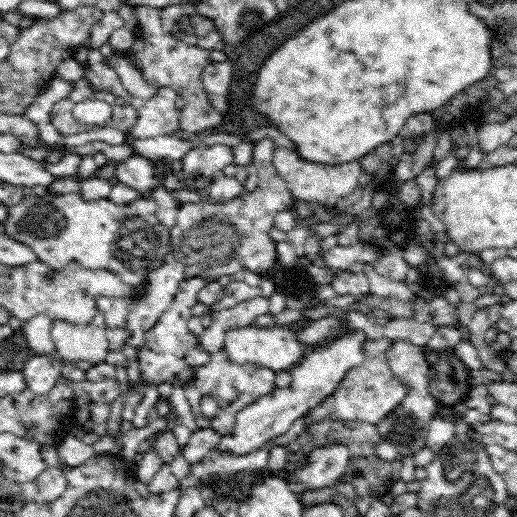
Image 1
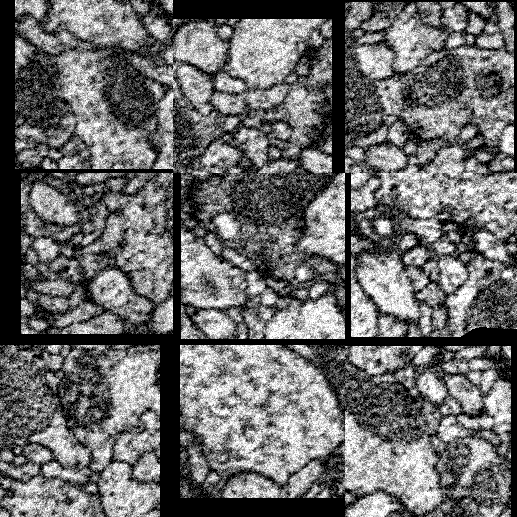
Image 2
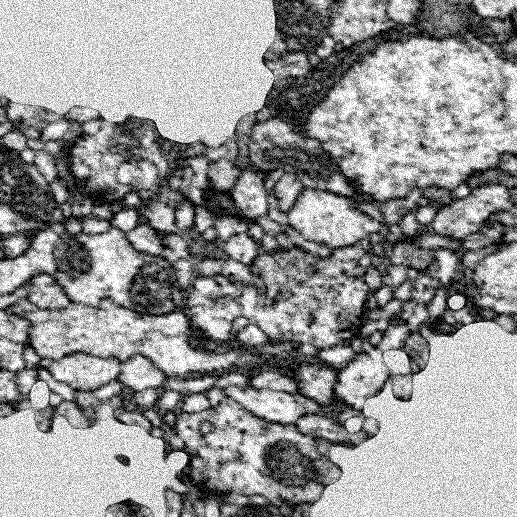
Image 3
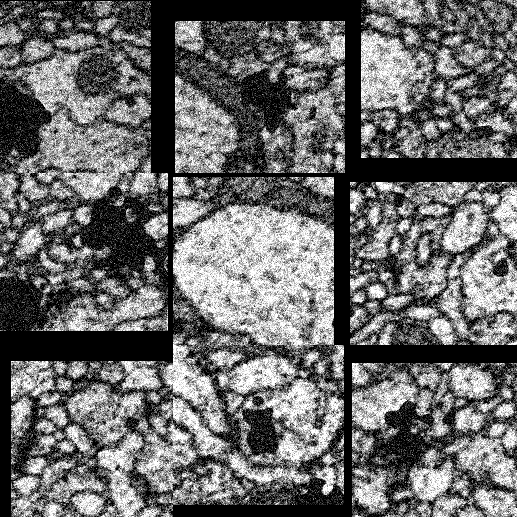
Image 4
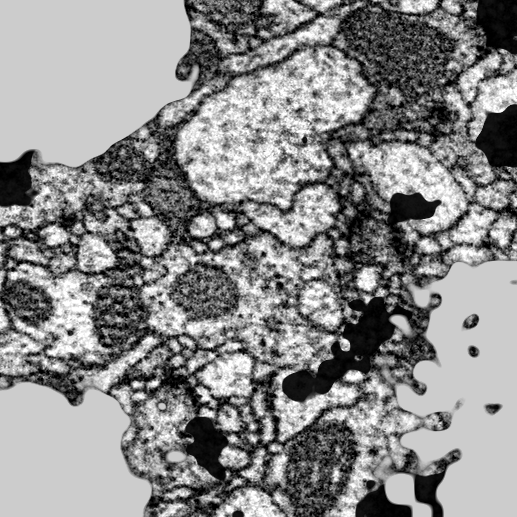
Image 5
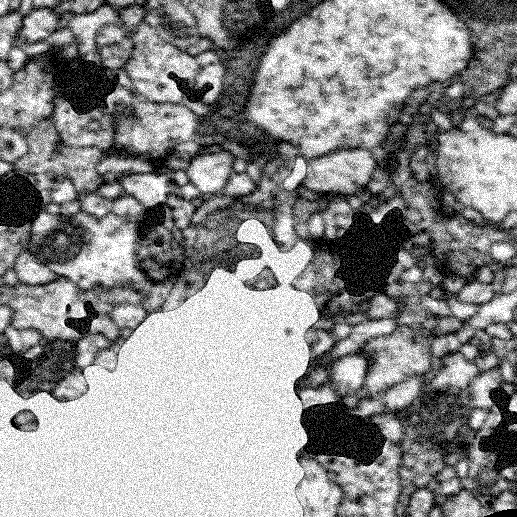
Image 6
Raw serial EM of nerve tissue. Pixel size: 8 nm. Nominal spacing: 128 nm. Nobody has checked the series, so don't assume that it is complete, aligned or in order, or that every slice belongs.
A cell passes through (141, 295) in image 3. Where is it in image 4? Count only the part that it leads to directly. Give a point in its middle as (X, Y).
(86, 85)

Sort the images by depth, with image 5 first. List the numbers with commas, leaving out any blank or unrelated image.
5, 2, 6, 1, 4, 3

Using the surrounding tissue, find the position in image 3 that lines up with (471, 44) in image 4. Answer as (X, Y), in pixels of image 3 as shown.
(419, 245)

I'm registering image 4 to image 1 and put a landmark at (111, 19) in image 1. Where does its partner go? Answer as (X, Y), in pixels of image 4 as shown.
(61, 411)

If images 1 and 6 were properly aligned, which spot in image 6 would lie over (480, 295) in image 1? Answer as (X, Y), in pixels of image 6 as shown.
(507, 267)

